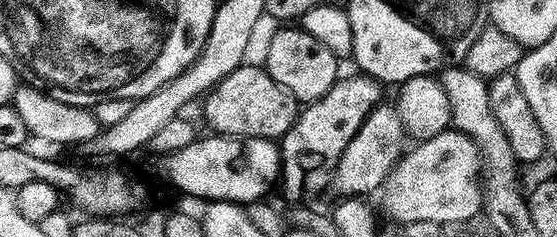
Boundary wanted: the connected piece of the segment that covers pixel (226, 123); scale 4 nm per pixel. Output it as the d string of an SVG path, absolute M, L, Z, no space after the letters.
M265 66L236 68L224 77L201 100L202 115L213 134L244 138L281 140L298 120L300 104L266 71Z

